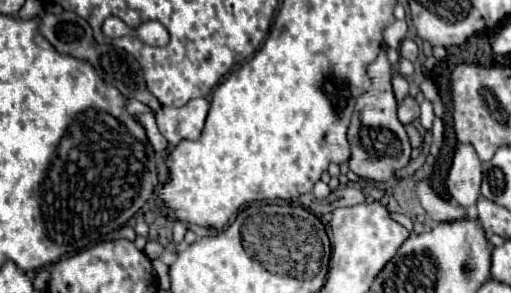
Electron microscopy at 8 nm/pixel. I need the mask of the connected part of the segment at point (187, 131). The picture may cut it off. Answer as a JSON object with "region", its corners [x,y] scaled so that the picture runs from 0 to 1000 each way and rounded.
{"region":[[[382,338],[366,365],[354,365],[354,372],[319,358],[303,392],[315,461],[339,502],[358,474],[382,481],[397,447],[405,372],[409,372],[409,352],[401,338]]]}

